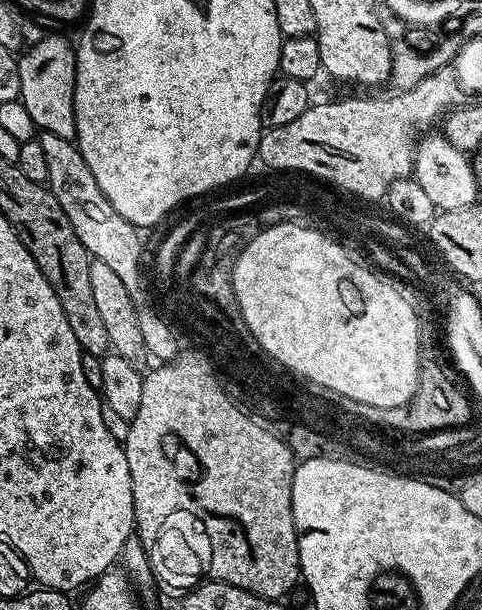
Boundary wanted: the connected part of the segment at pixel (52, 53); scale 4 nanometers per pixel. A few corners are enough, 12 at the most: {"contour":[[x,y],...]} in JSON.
{"contour":[[61,34],[17,58],[38,131],[76,139],[77,52]]}

